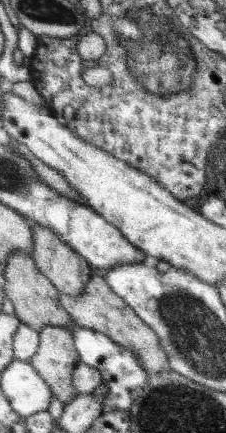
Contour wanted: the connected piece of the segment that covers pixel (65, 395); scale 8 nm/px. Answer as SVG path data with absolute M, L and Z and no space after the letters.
M46 326L39 331L39 344L33 358L28 360L31 366L37 370L39 376L50 386L53 396L69 404L77 396L76 388L72 385L72 374L80 363L80 356L74 346L74 335L61 326Z

